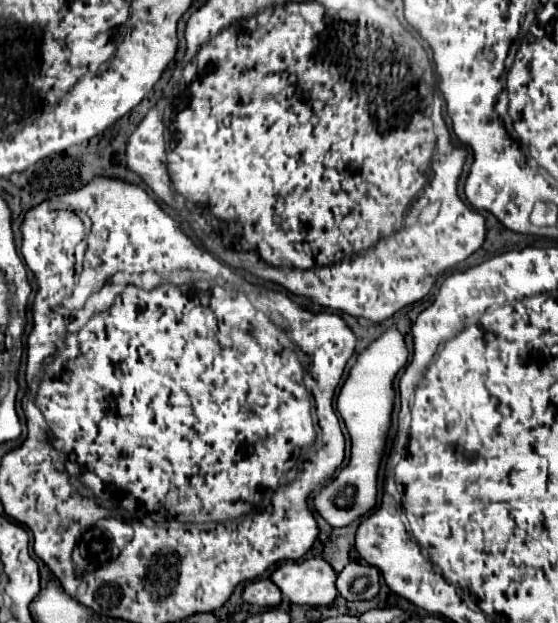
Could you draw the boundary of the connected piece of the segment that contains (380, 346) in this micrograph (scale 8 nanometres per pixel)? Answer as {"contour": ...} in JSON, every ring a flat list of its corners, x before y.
{"contour":[[395,329,383,333,377,341,373,341,353,365,347,381,343,383,337,397,337,411,345,421,345,427,351,437,351,459,345,469,339,471,335,481,321,487,313,499,315,511,331,525,345,527,359,517,365,517,377,499,377,471,379,461,385,451,385,439,391,425,391,409,393,409,393,379,399,369,407,363,407,347,403,335]]}

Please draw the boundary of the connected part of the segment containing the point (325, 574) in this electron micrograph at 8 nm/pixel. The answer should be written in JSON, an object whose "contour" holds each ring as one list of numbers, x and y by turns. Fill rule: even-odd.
{"contour":[[323,557,283,563,269,575,269,579,291,603,297,605,331,605,337,597,337,575]]}

